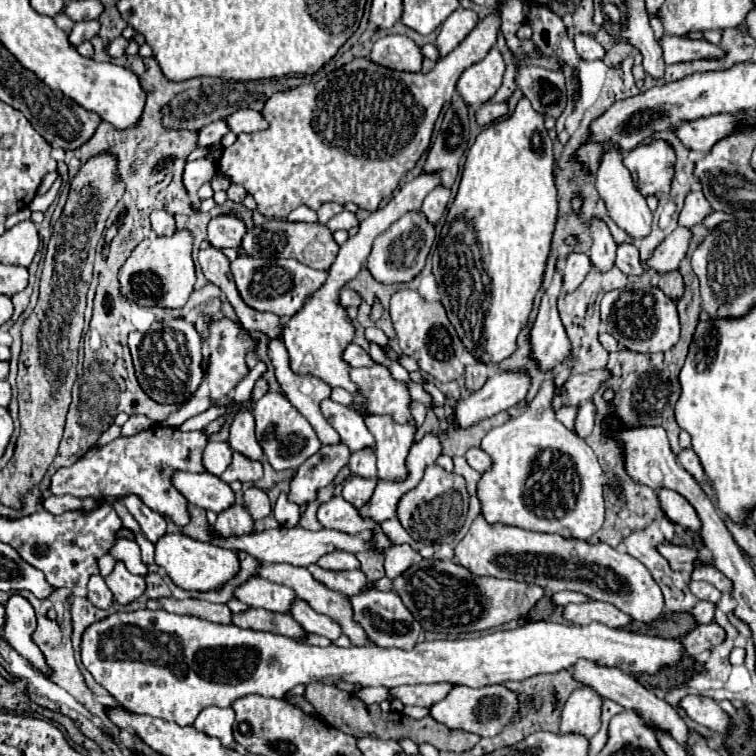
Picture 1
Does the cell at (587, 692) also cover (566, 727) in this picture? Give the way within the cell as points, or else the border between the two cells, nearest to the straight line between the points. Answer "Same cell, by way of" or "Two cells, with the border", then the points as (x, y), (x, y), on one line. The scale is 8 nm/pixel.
Same cell, by way of (572, 710)

